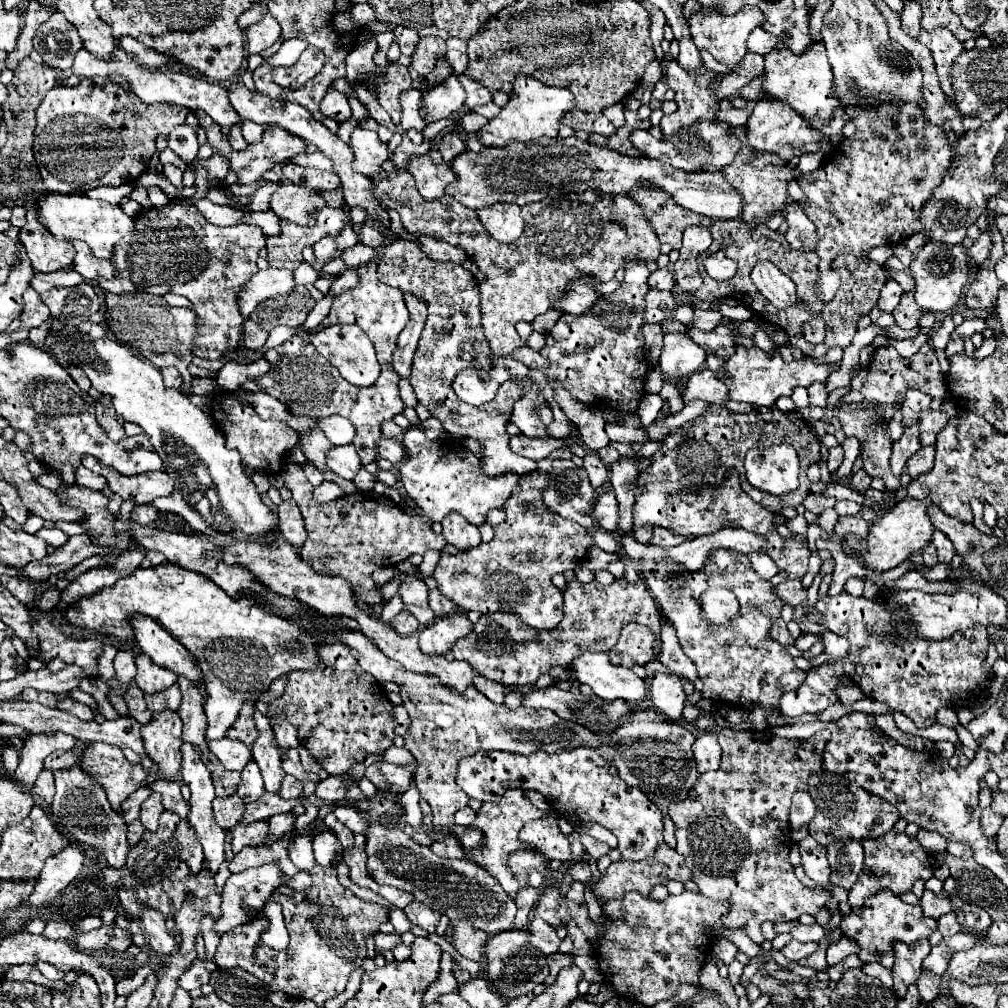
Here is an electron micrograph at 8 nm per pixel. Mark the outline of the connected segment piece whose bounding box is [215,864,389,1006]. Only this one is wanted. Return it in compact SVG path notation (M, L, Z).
M315 864L309 870L313 880L311 888L305 892L281 886L273 890L267 902L277 902L283 908L285 926L289 932L289 946L277 952L261 942L261 934L268 928L264 914L257 920L237 926L233 932L223 934L217 946L217 966L222 970L243 968L255 978L259 978L267 990L285 992L293 1000L313 1000L323 1006L325 1000L335 998L347 986L349 974L361 966L365 960L365 940L371 932L389 918L387 908L379 904L369 904L359 900L353 892L345 890L337 882L335 866Z

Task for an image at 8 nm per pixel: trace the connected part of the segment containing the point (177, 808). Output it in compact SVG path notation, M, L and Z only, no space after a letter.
M151 780L147 786L149 786L153 792L161 794L165 810L171 810L171 812L179 814L181 818L187 816L189 806L187 806L187 802L183 800L183 796L181 796L181 792L179 792L179 784L175 784L175 782L165 782L165 780Z

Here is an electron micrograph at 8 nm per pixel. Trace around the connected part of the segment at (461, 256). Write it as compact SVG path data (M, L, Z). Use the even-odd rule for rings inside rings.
M415 236L417 242L421 244L421 250L427 258L435 260L435 262L457 262L463 264L467 260L465 252L461 252L459 248L443 242L443 240L433 240L429 236Z

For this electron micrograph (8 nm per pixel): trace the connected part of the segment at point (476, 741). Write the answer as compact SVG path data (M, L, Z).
M321 626L329 634L333 634L339 642L349 646L351 654L361 662L359 666L371 674L377 682L395 682L399 684L399 696L403 698L403 706L409 712L411 724L407 728L405 748L415 756L417 770L415 770L415 782L421 792L421 798L429 802L433 808L433 824L437 828L451 828L453 826L453 814L459 808L465 808L469 802L469 796L457 788L457 764L465 756L473 756L479 750L501 750L501 752L513 752L513 754L531 754L531 752L559 752L567 748L577 746L593 746L593 734L591 730L573 724L569 720L561 720L555 712L543 710L543 708L517 708L511 710L505 704L493 704L487 700L473 684L465 692L453 692L451 688L445 688L437 676L423 676L413 674L401 664L387 658L369 638L365 638L361 632L337 628L337 626Z

